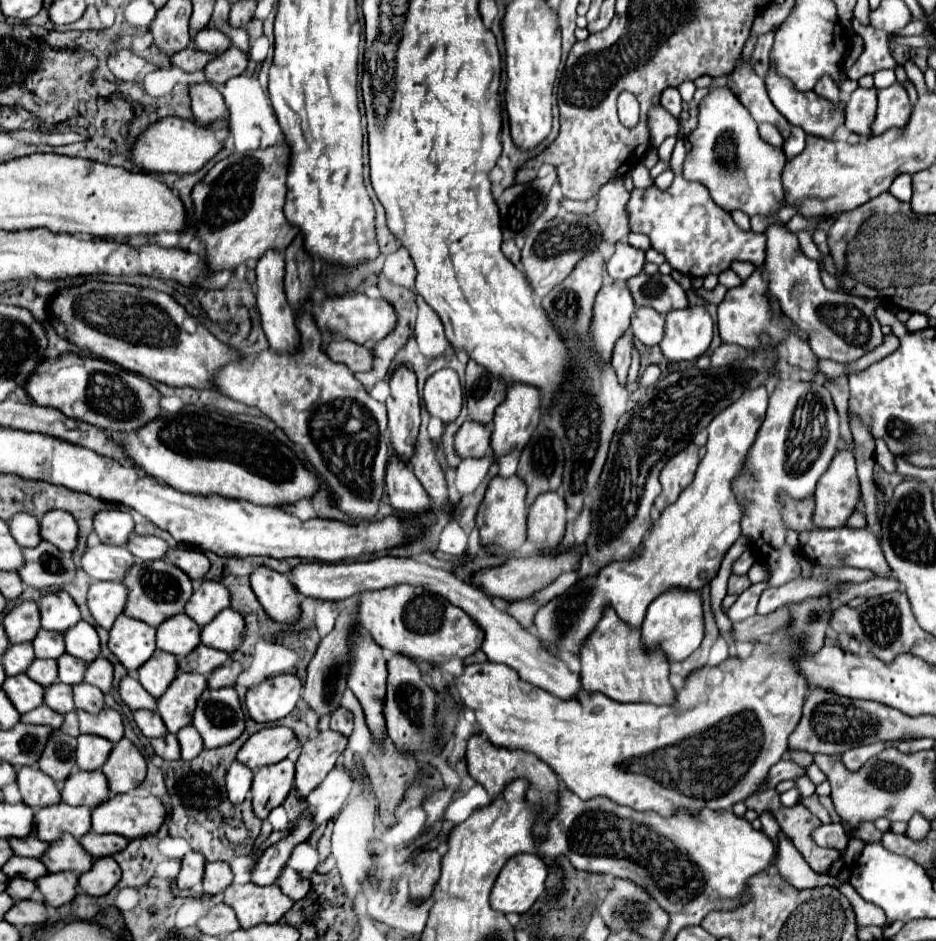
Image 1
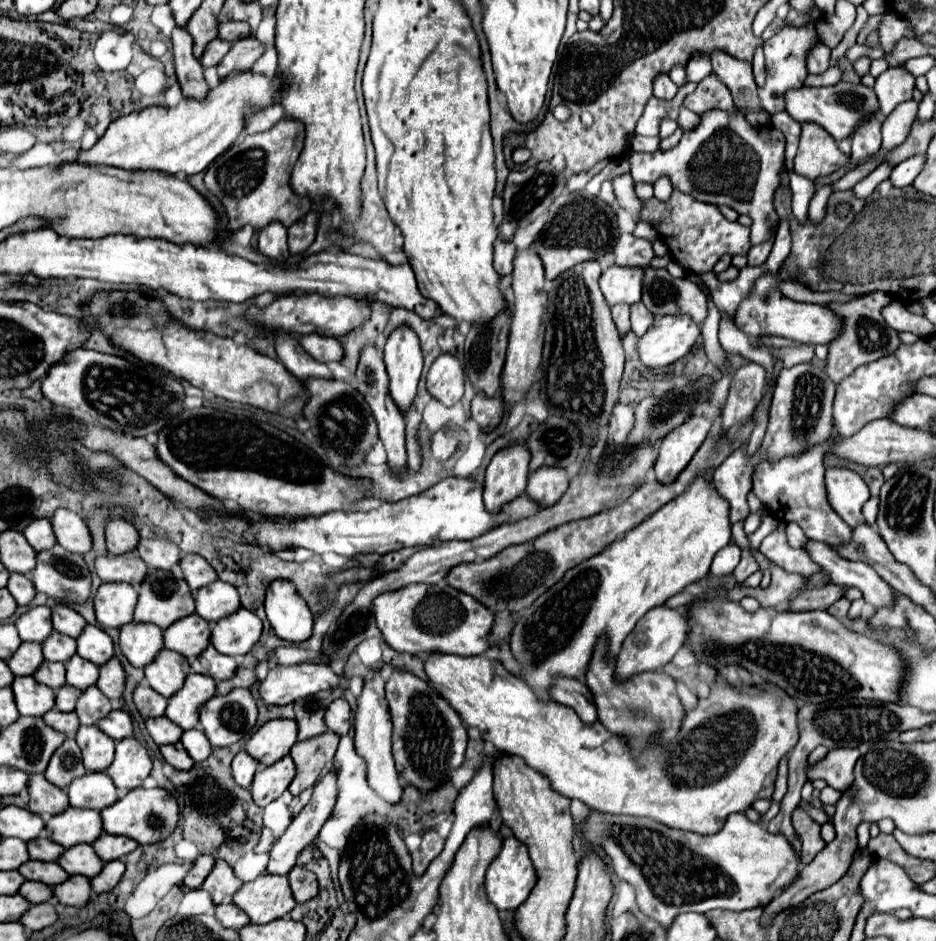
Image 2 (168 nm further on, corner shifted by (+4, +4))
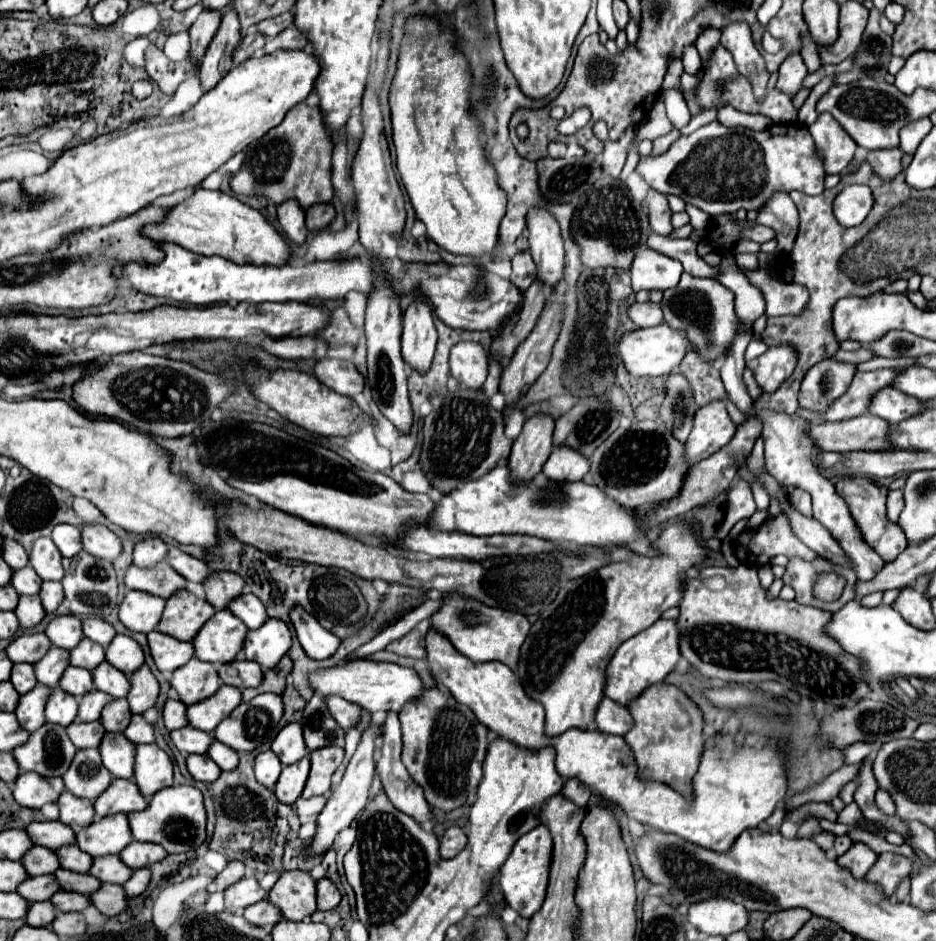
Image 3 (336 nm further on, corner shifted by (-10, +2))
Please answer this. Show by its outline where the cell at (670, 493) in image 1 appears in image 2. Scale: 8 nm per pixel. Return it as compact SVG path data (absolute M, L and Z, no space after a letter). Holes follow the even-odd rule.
M691 416L685 424L665 436L659 458L655 462L655 478L661 484L673 484L673 480L685 470L697 448L703 444L711 430L711 422L703 416Z

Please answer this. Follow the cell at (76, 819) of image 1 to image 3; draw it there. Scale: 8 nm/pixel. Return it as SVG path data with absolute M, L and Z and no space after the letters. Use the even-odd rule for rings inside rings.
M127 814L97 818L91 826L77 832L77 846L93 858L119 854L127 844L131 844L131 840L133 838L127 824Z

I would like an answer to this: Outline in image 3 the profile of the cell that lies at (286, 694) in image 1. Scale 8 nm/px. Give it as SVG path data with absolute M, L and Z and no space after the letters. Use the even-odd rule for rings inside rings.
M353 660L339 664L335 668L317 670L309 674L309 682L315 692L323 696L341 696L349 702L359 704L367 712L401 712L407 702L419 700L423 696L423 680L413 668L403 668L389 662L373 662L373 660Z

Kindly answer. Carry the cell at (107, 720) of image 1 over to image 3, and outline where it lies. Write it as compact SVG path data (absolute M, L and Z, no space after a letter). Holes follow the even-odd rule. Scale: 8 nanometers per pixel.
M135 714L131 718L131 724L125 730L125 736L133 742L133 744L151 744L155 742L155 734L153 734L153 726L139 714Z

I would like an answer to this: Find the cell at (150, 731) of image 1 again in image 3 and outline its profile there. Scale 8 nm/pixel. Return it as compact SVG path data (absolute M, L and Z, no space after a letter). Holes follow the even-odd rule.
M185 726L181 730L171 732L171 740L179 752L189 756L189 754L207 754L215 736L211 732L203 732L203 730L195 730L191 726Z

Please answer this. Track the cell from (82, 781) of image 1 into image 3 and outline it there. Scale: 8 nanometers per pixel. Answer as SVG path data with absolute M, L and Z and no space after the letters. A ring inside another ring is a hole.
M113 780L111 786L95 800L97 818L119 812L139 812L143 808L147 808L147 800L143 794L139 794L139 788L133 780Z

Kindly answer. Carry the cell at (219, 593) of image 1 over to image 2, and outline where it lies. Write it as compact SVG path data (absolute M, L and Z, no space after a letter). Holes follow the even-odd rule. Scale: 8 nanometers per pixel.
M215 580L213 584L199 588L195 594L195 614L199 614L209 624L233 614L239 606L241 604L237 590L221 580Z

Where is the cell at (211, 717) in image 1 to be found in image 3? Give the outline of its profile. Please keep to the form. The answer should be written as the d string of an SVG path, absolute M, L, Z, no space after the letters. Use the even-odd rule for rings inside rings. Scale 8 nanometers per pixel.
M259 694L251 702L241 702L217 728L215 738L229 748L237 752L251 752L263 744L263 750L267 750L275 738L277 724L283 718L283 698L275 694Z

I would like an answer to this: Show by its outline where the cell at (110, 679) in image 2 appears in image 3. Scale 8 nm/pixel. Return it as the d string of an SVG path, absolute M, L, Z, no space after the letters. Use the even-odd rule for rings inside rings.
M141 666L137 672L129 676L131 692L127 696L127 702L131 706L133 714L143 714L145 710L153 708L159 696L159 682L151 674L149 666Z

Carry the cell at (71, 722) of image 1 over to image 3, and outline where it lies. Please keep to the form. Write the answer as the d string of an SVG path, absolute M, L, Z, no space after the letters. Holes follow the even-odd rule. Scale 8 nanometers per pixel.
M43 724L29 736L29 742L15 748L13 756L21 770L37 772L41 776L63 776L77 748L67 738L67 732L59 724Z

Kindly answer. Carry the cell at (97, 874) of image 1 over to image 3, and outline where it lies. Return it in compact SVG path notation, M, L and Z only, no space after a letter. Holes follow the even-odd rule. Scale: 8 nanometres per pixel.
M141 868L141 870L133 872L131 880L125 882L123 888L125 888L129 898L135 898L135 896L141 896L147 890L149 882L151 882L151 870L149 868Z

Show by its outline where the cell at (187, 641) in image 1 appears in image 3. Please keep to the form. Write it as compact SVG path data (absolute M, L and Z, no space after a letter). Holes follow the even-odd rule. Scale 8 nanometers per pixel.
M217 610L211 622L203 624L197 638L193 638L195 656L213 664L233 662L243 650L245 636L247 626L243 626L243 620L235 618L235 614L229 614L229 610Z

